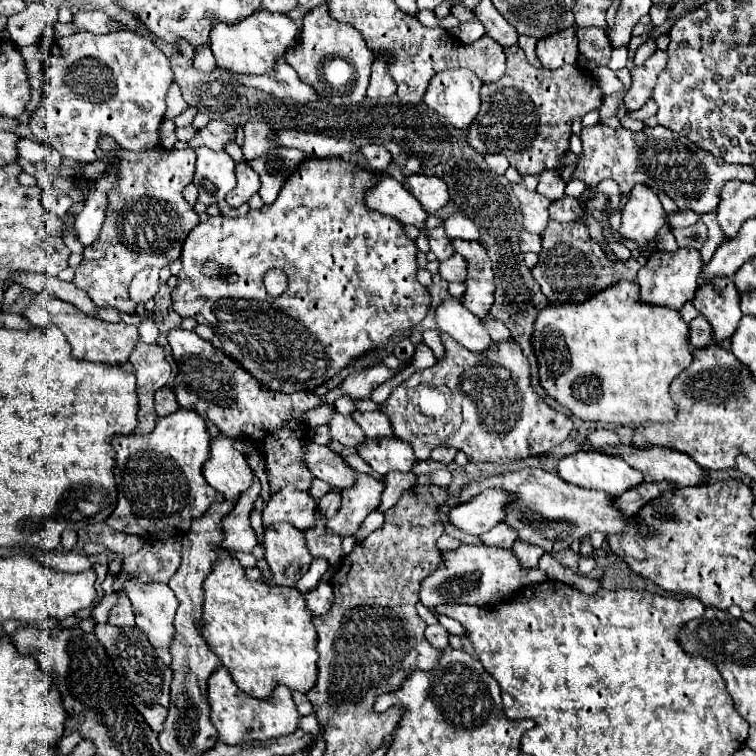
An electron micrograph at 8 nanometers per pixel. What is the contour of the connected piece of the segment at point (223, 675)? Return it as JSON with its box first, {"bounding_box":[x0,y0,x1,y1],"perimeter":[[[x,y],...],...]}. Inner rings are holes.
{"bounding_box":[208,667,300,745],"perimeter":[[[218,667],[208,679],[208,703],[212,707],[210,719],[220,733],[220,741],[226,745],[238,745],[252,739],[266,741],[266,739],[290,735],[296,731],[300,719],[290,689],[286,685],[274,689],[270,699],[254,699],[236,687],[236,683],[232,681],[230,673],[224,667]]]}

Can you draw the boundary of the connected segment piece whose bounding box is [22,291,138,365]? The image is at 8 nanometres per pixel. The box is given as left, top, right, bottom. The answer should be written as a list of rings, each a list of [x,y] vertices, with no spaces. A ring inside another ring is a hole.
[[[42,291],[36,293],[32,303],[22,311],[22,315],[36,327],[44,329],[48,325],[56,325],[68,339],[70,347],[72,347],[72,355],[76,359],[84,359],[84,361],[94,361],[94,363],[120,363],[126,361],[128,355],[132,353],[134,345],[138,343],[138,329],[134,325],[126,325],[126,323],[106,323],[102,319],[94,319],[84,315],[82,311],[78,311],[72,303],[66,303],[62,299],[58,299],[54,293],[50,291]]]

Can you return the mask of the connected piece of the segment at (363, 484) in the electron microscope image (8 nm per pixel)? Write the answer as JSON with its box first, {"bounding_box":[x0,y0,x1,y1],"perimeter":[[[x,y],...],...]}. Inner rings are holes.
{"bounding_box":[326,473,386,537],"perimeter":[[[356,473],[356,475],[358,483],[354,483],[354,487],[346,487],[346,491],[340,491],[342,495],[340,511],[326,521],[328,531],[338,533],[340,537],[354,535],[358,531],[366,515],[378,507],[382,491],[386,489],[386,483],[374,479],[372,475],[366,473]]]}

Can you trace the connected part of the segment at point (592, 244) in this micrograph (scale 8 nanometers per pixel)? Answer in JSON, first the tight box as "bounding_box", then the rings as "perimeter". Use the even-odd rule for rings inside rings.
{"bounding_box":[532,221,646,303],"perimeter":[[[550,221],[546,231],[542,233],[542,251],[538,257],[540,261],[532,269],[532,275],[542,287],[542,293],[554,303],[584,301],[594,293],[614,285],[616,281],[622,279],[634,281],[638,269],[646,263],[644,255],[610,263],[602,247],[588,235],[584,223],[558,223],[558,221]]]}

